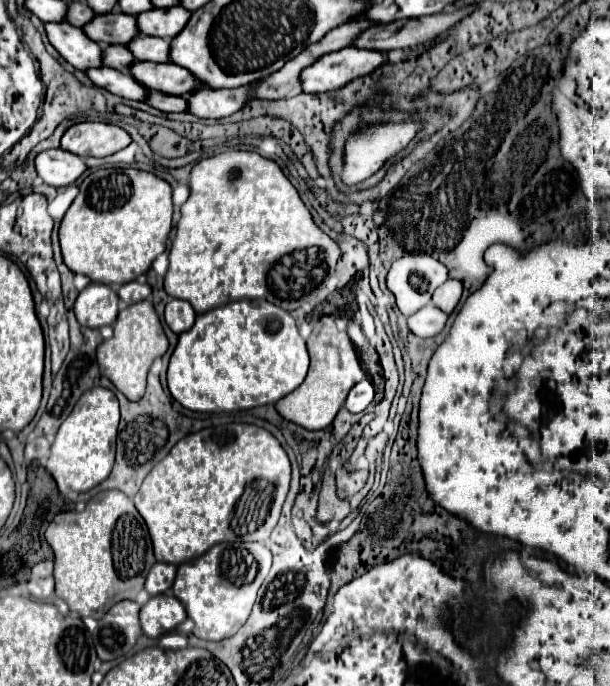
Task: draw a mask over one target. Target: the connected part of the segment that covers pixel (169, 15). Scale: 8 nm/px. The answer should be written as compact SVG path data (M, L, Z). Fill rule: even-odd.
M174 6L170 10L150 10L144 14L138 14L138 28L142 30L142 34L148 36L160 36L166 40L172 40L174 36L178 36L182 32L182 28L186 26L186 22L190 20L190 10L186 12L182 6Z

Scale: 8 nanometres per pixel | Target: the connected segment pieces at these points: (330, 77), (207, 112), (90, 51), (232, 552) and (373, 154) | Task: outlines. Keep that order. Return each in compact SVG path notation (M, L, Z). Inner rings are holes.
M348 46L338 52L330 52L308 66L302 72L302 88L308 94L338 90L340 86L346 86L346 82L362 78L386 62L390 62L386 52Z
M252 82L250 86L220 88L220 90L204 86L202 90L196 90L190 96L186 96L190 104L188 112L198 118L226 118L242 110L242 106L246 106L246 102L254 94L254 84L256 82Z
M68 22L60 24L44 24L46 34L50 44L60 52L60 56L72 64L78 70L88 70L88 68L98 68L104 66L102 62L102 46L96 44L94 40L86 38L82 28L70 26Z
M226 542L212 546L200 558L178 566L174 596L186 606L188 618L194 620L194 636L204 640L224 640L242 628L256 600L256 592L268 576L272 564L270 550L260 542Z
M412 120L412 122L402 122L402 124L378 124L374 128L364 128L358 130L346 144L346 156L344 156L344 170L342 170L342 180L350 186L366 180L368 176L372 176L378 168L382 168L382 164L392 158L396 152L400 152L402 148L408 146L408 142L416 136L416 132L422 128L420 122Z

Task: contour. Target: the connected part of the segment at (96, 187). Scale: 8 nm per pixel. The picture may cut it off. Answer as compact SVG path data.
M104 168L96 170L84 178L80 184L80 194L68 208L66 216L60 224L60 246L66 266L76 272L88 276L92 282L102 284L126 284L136 280L140 274L152 266L152 262L166 250L168 234L172 230L172 188L166 180L144 172L144 170L120 170L120 168Z

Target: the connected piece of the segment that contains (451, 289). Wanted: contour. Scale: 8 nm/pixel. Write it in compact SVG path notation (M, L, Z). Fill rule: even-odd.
M448 280L448 282L444 282L444 286L440 286L440 288L434 292L432 300L434 300L434 304L436 304L440 310L452 314L452 310L454 310L454 308L458 306L458 302L460 302L460 296L462 296L462 282L458 282L458 280Z

